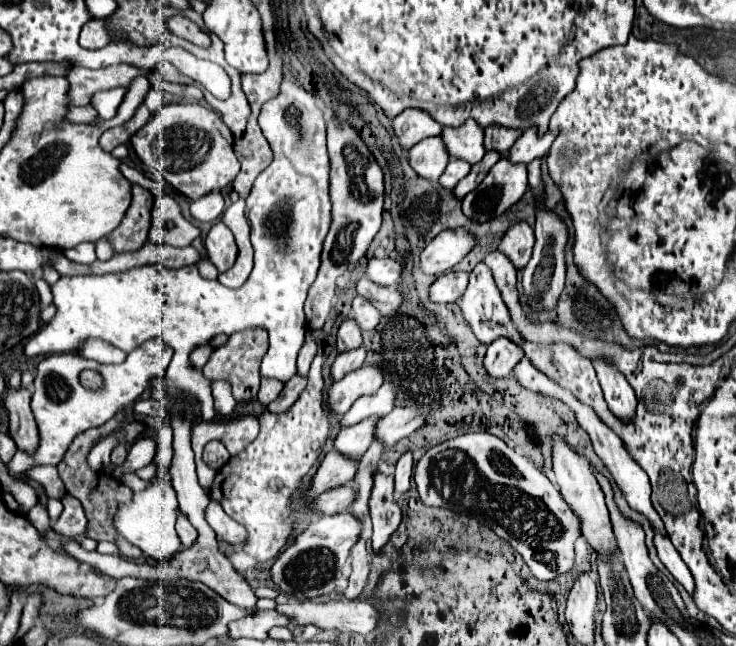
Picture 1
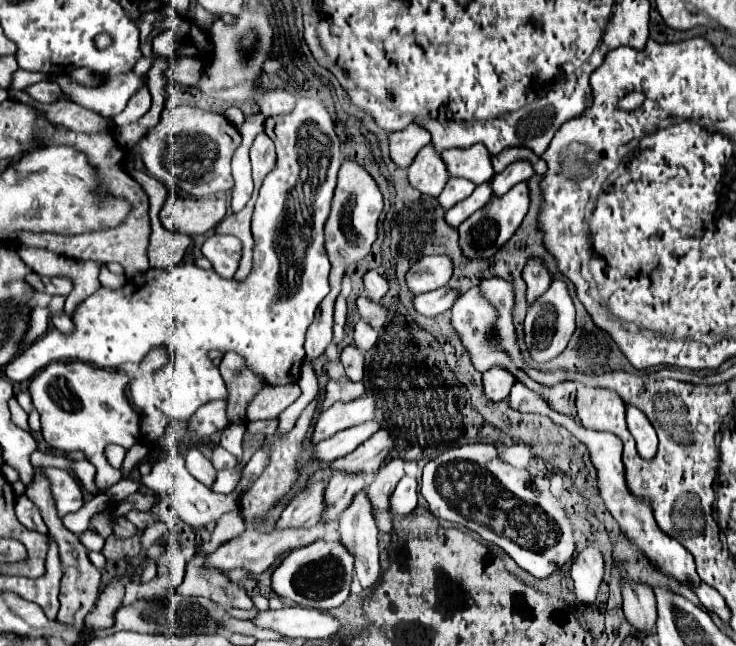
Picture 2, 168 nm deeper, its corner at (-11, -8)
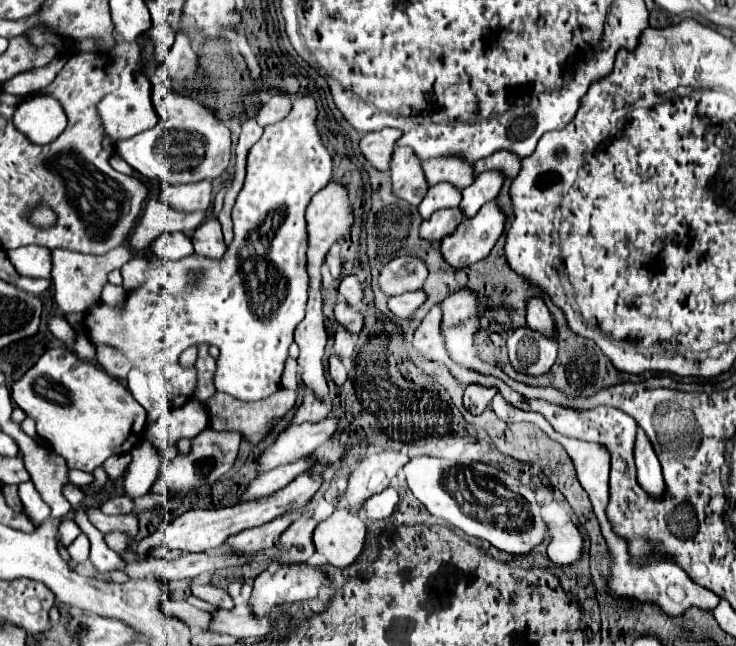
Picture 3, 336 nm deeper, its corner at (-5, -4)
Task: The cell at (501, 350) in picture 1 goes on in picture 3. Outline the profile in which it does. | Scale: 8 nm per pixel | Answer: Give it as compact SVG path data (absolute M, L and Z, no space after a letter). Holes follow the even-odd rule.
M478 384L466 386L466 390L464 390L464 408L472 416L478 416L492 402L494 394L496 394L496 388L484 388L484 386L478 386Z

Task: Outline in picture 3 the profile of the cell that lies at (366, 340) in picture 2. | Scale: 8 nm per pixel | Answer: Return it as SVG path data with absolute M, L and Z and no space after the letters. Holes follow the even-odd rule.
M338 328L334 334L334 346L332 346L332 354L340 356L340 358L348 358L352 356L354 346L352 346L352 334L346 332L344 328Z

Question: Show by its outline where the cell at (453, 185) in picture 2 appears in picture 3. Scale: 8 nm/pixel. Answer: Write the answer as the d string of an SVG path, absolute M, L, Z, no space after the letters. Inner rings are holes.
M442 182L442 184L428 188L424 200L418 206L418 212L424 220L428 220L436 210L456 208L460 200L462 200L462 194L454 186L448 186L448 182Z

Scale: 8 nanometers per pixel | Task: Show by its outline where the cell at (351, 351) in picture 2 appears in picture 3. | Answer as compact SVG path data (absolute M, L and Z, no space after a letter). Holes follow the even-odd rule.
M338 356L328 358L328 374L336 386L342 386L346 382L346 368Z

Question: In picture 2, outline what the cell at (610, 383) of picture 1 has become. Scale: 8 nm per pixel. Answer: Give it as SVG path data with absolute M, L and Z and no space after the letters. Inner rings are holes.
M624 404L624 406L626 406L626 424L628 424L630 434L636 440L638 454L642 458L652 458L656 454L656 446L658 446L654 426L650 424L650 420L646 418L646 414L640 408L628 406L628 404Z

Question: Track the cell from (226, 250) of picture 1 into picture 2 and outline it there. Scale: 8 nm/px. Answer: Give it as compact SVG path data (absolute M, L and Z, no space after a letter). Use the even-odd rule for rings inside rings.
M212 234L202 246L202 254L212 262L220 276L234 278L242 258L242 242L236 236Z

